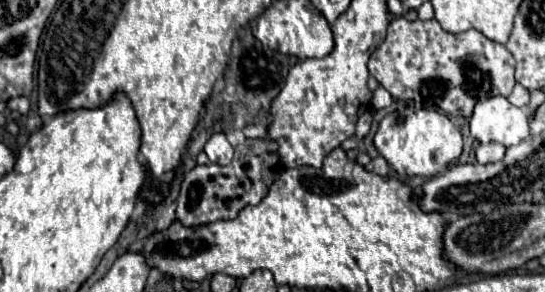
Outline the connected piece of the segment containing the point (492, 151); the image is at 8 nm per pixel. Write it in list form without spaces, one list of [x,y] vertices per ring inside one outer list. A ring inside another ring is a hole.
[[[488,143],[488,145],[478,145],[476,149],[476,159],[480,165],[486,165],[486,163],[498,163],[502,161],[506,149],[498,143]]]

